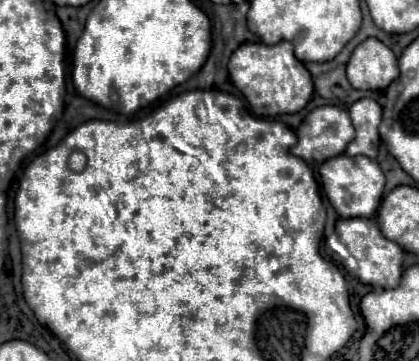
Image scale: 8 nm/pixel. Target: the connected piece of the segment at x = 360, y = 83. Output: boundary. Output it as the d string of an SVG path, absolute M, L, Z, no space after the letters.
M370 37L354 49L346 75L356 89L386 89L398 77L398 59L380 39Z

